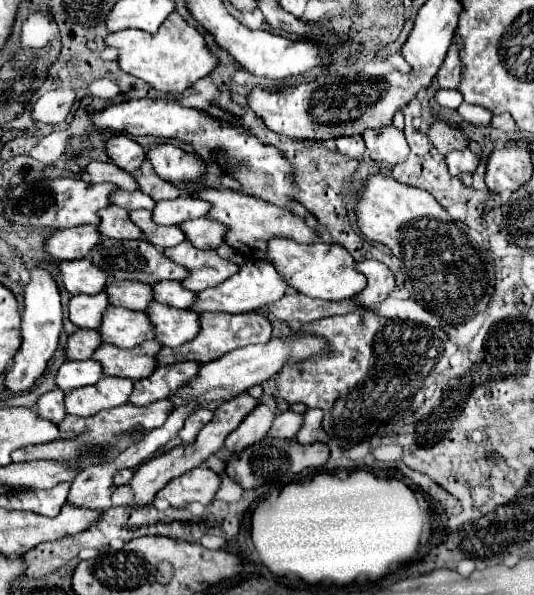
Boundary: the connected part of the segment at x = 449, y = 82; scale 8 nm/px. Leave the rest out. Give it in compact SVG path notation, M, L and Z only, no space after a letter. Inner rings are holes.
M453 42L449 52L447 52L447 58L445 58L443 66L437 72L439 88L457 90L457 86L461 82L461 58L459 58L459 50L461 50L461 44Z

